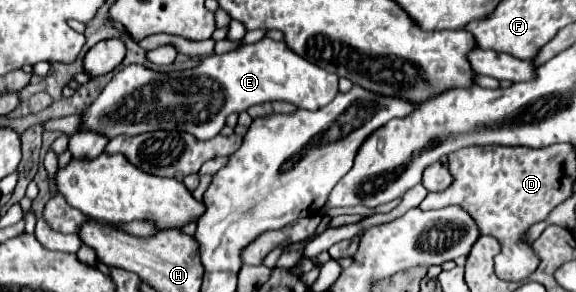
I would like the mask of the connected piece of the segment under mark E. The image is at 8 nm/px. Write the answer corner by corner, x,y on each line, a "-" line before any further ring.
261,39
225,55
205,57
199,67
171,75
129,65
115,73
97,101
85,111
81,129
95,129
109,139
121,133
139,135
159,129
177,129
197,139
211,139
225,127
227,115
241,113
257,103
289,101
295,107
317,111
337,95
337,79
335,73
319,69
287,49
283,41

